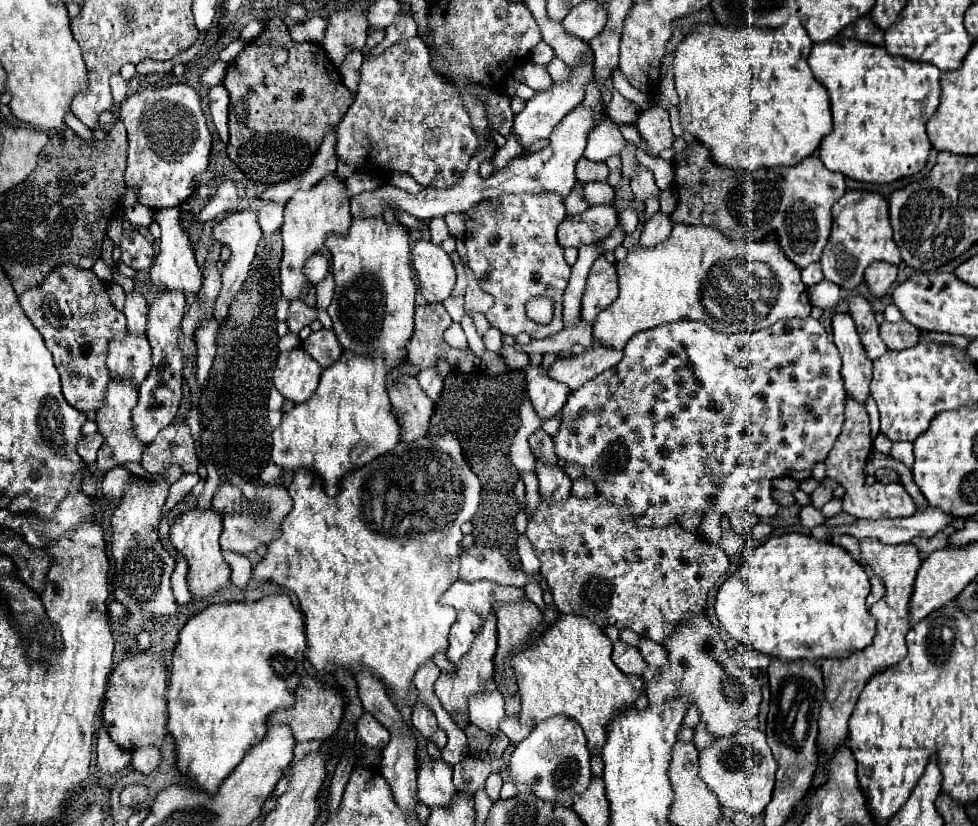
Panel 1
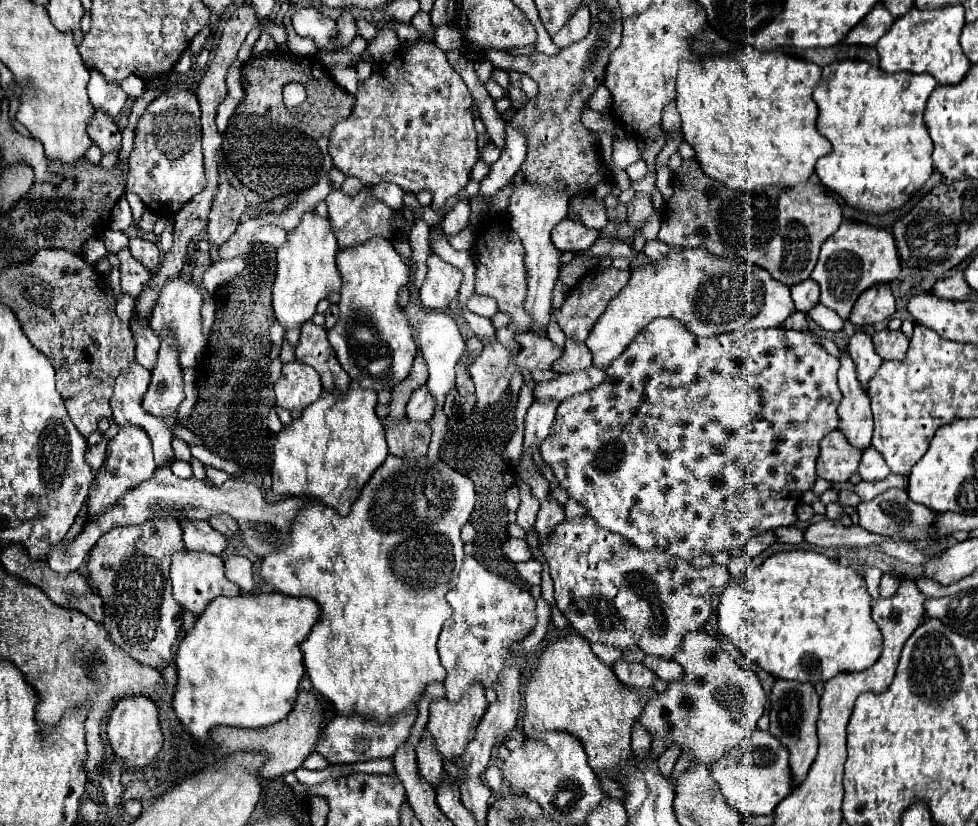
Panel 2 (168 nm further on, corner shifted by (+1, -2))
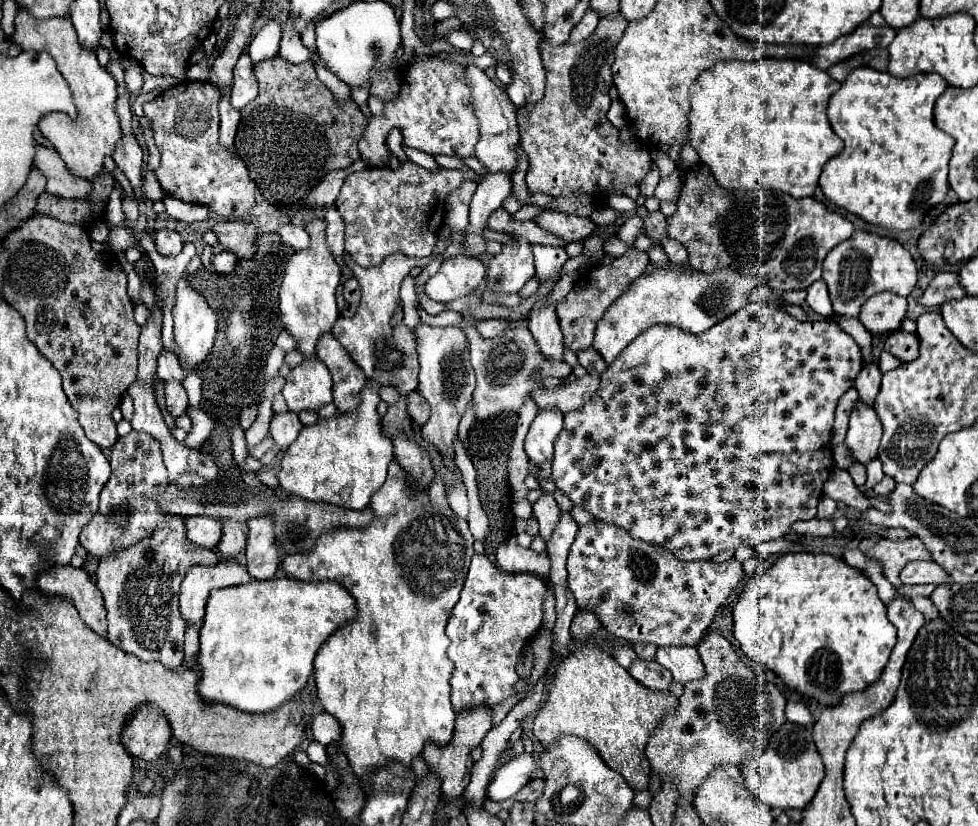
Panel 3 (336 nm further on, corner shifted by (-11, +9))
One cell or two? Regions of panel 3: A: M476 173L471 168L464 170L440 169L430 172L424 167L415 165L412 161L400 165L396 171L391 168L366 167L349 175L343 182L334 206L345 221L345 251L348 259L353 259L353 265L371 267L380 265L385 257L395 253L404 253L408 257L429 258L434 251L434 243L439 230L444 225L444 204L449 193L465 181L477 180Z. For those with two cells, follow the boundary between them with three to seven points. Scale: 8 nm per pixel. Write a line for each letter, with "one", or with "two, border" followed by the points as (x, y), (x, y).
A: one

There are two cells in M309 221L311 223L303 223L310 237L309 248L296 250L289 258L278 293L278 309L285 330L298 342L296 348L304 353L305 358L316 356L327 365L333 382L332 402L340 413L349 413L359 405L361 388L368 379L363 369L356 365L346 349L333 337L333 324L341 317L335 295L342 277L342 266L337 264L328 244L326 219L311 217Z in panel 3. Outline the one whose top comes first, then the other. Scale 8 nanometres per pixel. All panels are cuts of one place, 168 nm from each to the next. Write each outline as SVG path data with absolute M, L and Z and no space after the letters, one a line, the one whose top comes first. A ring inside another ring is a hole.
M311 217L309 221L311 223L303 223L310 237L309 248L296 250L289 258L278 293L278 309L285 330L298 342L296 348L304 353L305 358L315 358L317 340L323 332L332 332L333 324L341 317L335 295L342 277L342 266L337 264L328 244L326 219Z
M323 332L316 344L316 357L327 365L332 376L332 402L340 413L354 411L360 402L361 388L368 380L359 365L342 348L332 332Z

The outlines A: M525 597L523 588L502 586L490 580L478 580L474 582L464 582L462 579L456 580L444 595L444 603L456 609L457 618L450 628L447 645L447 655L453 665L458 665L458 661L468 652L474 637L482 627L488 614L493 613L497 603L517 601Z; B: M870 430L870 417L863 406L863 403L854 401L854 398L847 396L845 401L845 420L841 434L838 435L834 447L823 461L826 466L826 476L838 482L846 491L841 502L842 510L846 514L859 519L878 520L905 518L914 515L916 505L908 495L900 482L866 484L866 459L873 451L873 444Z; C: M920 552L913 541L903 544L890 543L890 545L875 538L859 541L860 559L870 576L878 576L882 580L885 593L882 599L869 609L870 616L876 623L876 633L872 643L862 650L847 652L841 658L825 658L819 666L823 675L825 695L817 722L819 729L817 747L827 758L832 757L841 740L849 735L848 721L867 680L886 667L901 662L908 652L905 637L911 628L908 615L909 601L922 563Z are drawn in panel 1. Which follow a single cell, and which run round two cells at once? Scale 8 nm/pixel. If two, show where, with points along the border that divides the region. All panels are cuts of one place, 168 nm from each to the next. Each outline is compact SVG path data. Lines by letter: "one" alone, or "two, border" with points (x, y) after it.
A: one
B: one
C: one

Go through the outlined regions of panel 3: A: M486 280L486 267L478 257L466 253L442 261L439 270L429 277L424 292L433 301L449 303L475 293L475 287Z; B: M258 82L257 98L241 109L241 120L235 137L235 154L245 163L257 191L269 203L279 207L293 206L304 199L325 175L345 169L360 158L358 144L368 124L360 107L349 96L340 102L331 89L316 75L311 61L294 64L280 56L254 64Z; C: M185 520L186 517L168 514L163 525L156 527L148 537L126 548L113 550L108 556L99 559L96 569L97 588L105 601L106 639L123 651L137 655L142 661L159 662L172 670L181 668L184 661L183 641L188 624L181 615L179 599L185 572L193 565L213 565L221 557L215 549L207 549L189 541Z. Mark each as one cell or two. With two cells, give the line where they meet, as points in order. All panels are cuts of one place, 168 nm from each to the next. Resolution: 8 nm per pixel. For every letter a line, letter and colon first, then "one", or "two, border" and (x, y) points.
A: one
B: one
C: one

